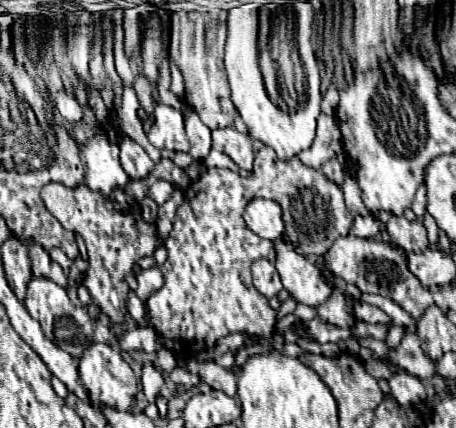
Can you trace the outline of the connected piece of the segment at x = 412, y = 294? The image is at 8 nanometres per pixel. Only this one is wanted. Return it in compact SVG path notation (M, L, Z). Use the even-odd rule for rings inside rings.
M348 234L344 238L338 238L334 246L328 250L326 266L332 270L334 276L340 276L346 282L356 284L360 292L380 294L384 298L394 300L414 320L420 320L422 312L426 312L426 308L434 302L434 292L430 292L430 288L422 288L422 282L408 270L406 252L398 248L396 244L382 242L376 238L358 238L354 234Z

